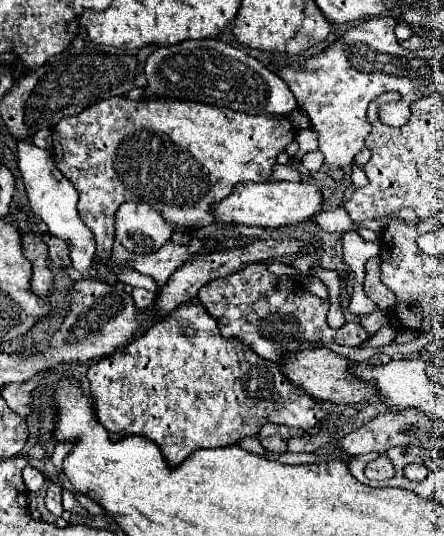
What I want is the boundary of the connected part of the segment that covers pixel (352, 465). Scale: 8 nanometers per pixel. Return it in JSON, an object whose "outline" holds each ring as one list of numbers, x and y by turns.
{"outline":[[367,453,367,455,355,455,355,457,351,457,349,459,349,463,347,463,347,467,349,467,349,471,351,471,351,475,359,481,359,483,363,483,363,485,369,485,371,481,365,477,365,465,369,463,369,461,373,461,373,459,377,459,377,453]]}

